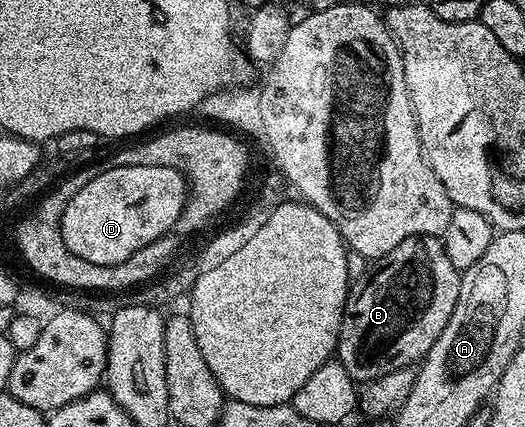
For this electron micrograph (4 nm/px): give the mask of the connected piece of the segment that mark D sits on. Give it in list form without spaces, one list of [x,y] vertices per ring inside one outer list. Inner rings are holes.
[[[119,166],[105,170],[98,178],[93,178],[88,186],[72,194],[72,202],[64,206],[62,215],[62,237],[64,246],[84,258],[84,262],[96,262],[96,266],[112,266],[124,262],[129,256],[167,235],[182,217],[187,208],[187,179],[176,169],[168,166]]]

